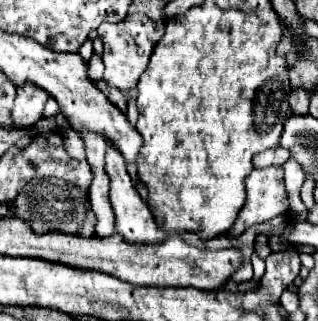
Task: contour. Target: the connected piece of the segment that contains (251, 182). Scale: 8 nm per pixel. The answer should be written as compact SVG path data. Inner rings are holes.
M271 166L253 170L247 176L247 202L243 204L231 232L224 235L235 238L253 224L271 220L273 216L289 214L289 200L285 196L283 168Z

